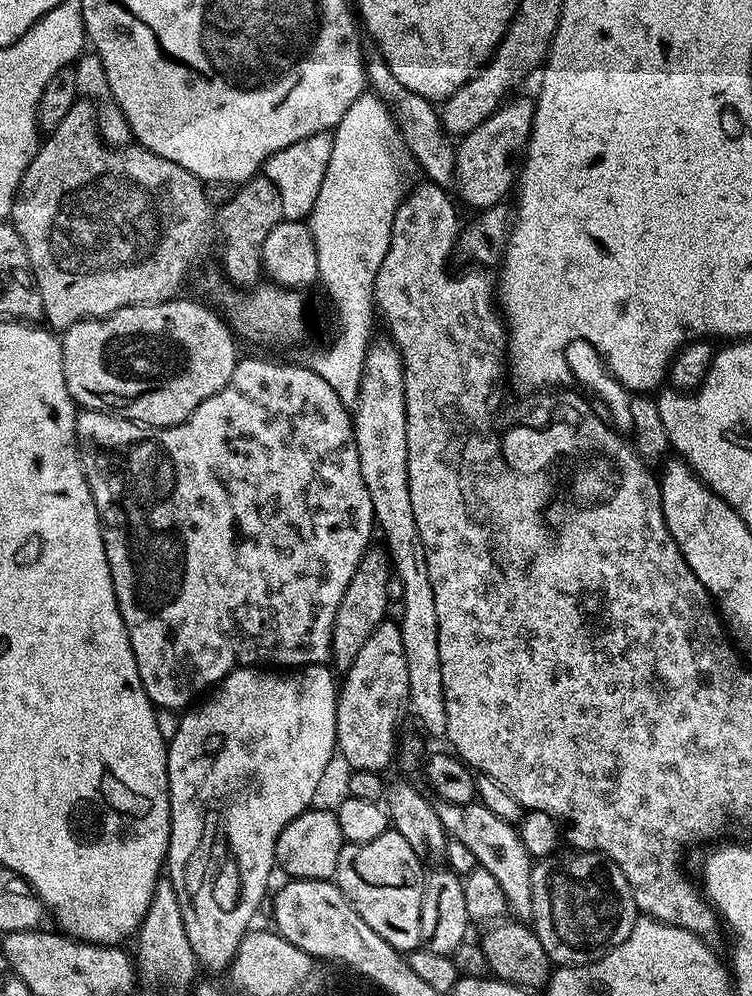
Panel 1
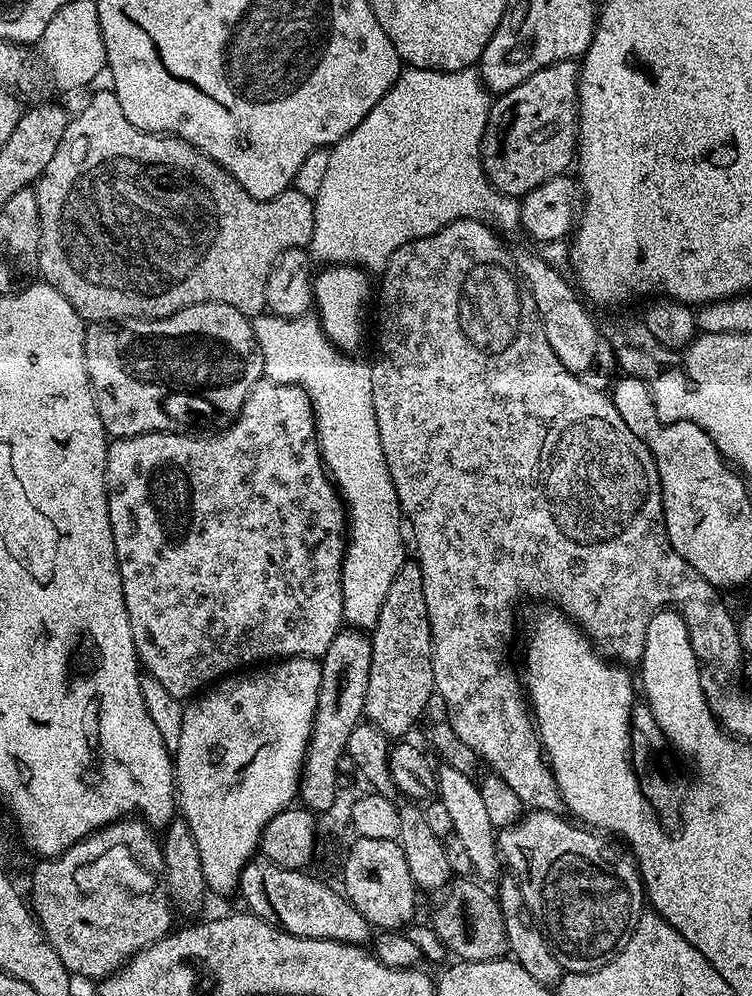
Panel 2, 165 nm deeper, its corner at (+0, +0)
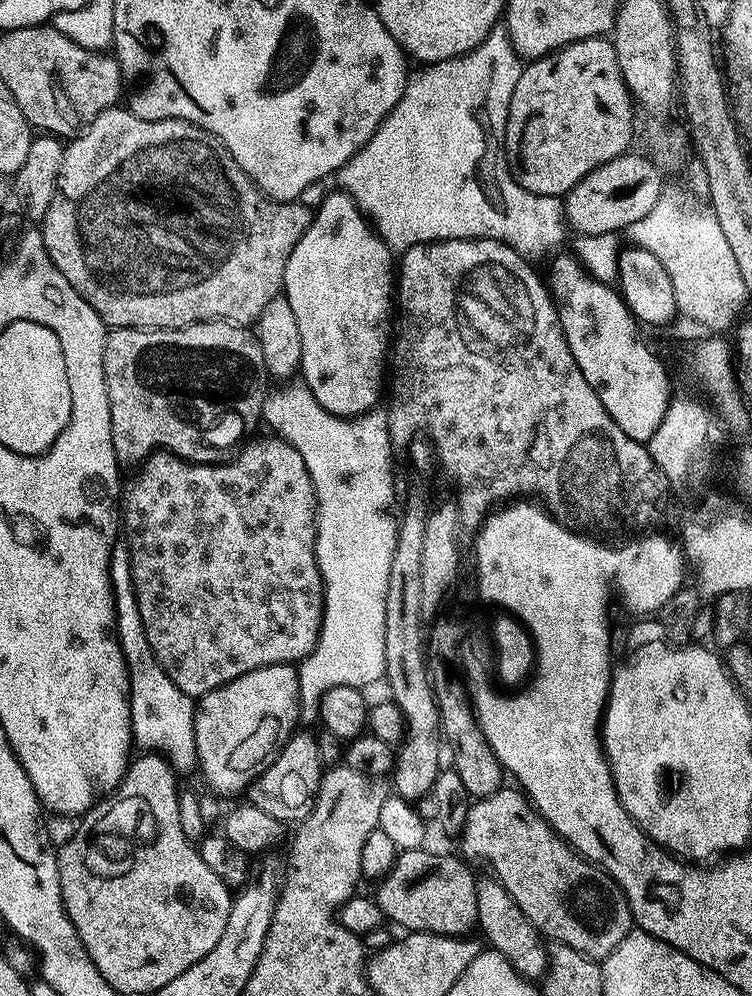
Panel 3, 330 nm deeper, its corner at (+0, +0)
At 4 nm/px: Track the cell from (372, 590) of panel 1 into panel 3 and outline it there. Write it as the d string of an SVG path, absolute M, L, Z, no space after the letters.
M300 730L289 736L272 765L257 776L246 789L247 803L258 806L258 810L263 810L264 813L270 814L270 818L277 818L285 824L299 824L305 820L320 789L322 761L315 735L311 731L308 732Z

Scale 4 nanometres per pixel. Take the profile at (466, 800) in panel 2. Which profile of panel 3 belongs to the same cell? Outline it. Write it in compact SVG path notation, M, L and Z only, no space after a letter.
M494 878L488 880L479 879L476 885L476 901L478 902L478 914L476 915L477 927L482 930L487 940L490 942L489 947L499 953L500 956L507 959L515 968L520 976L527 980L541 979L547 971L548 955L545 945L541 945L542 938L529 919L521 912L521 908L509 896L509 892L501 886L500 882Z

